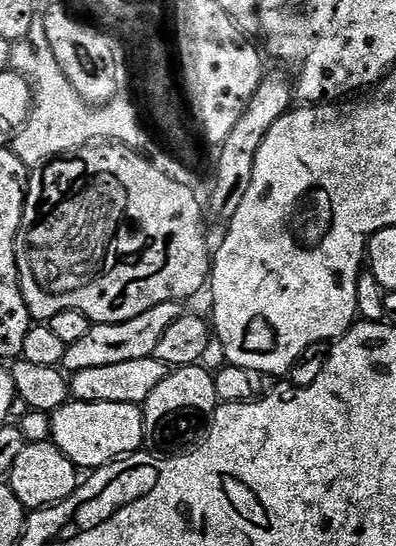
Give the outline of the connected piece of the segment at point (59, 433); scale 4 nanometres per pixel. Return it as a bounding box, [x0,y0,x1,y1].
[49,399,147,470]

